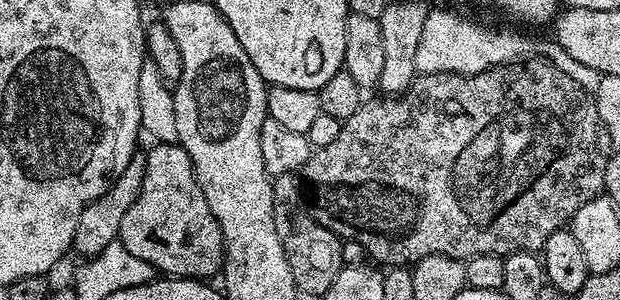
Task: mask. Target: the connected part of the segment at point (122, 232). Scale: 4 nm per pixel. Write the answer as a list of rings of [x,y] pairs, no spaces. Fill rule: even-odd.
[[[161,142],[152,145],[151,151],[145,154],[145,180],[141,184],[141,196],[125,212],[125,220],[121,220],[118,241],[123,243],[133,256],[145,260],[152,268],[163,276],[176,278],[197,278],[211,280],[223,269],[223,233],[219,221],[209,212],[209,203],[205,200],[205,192],[201,192],[201,184],[197,184],[197,176],[185,148],[174,142]]]

